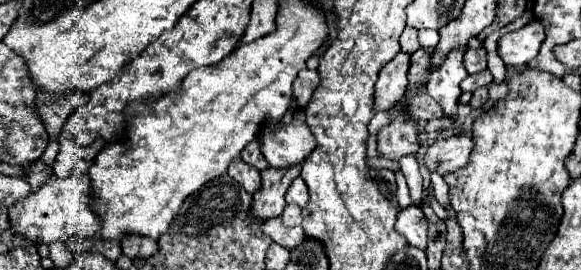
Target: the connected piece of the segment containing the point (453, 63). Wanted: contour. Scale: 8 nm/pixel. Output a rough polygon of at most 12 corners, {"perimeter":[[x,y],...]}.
{"perimeter":[[466,47],[450,53],[430,73],[428,93],[446,117],[458,119]]}

